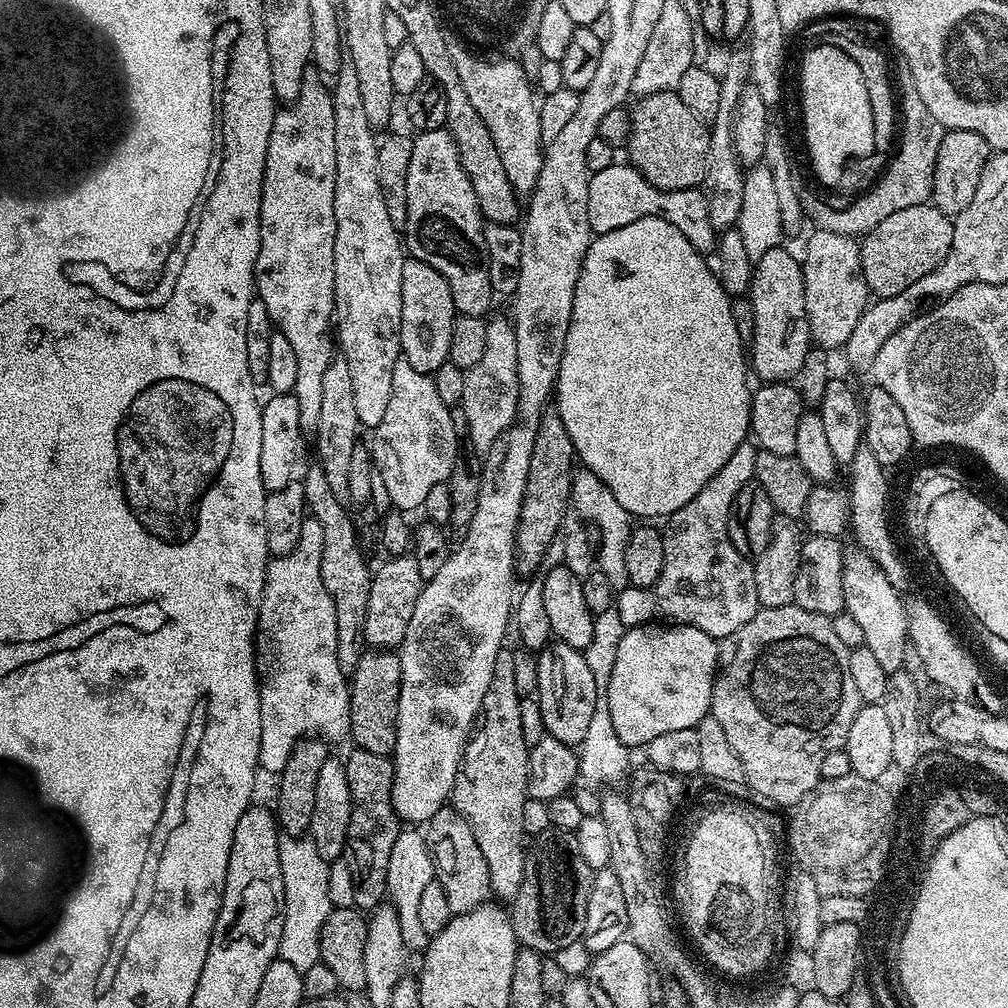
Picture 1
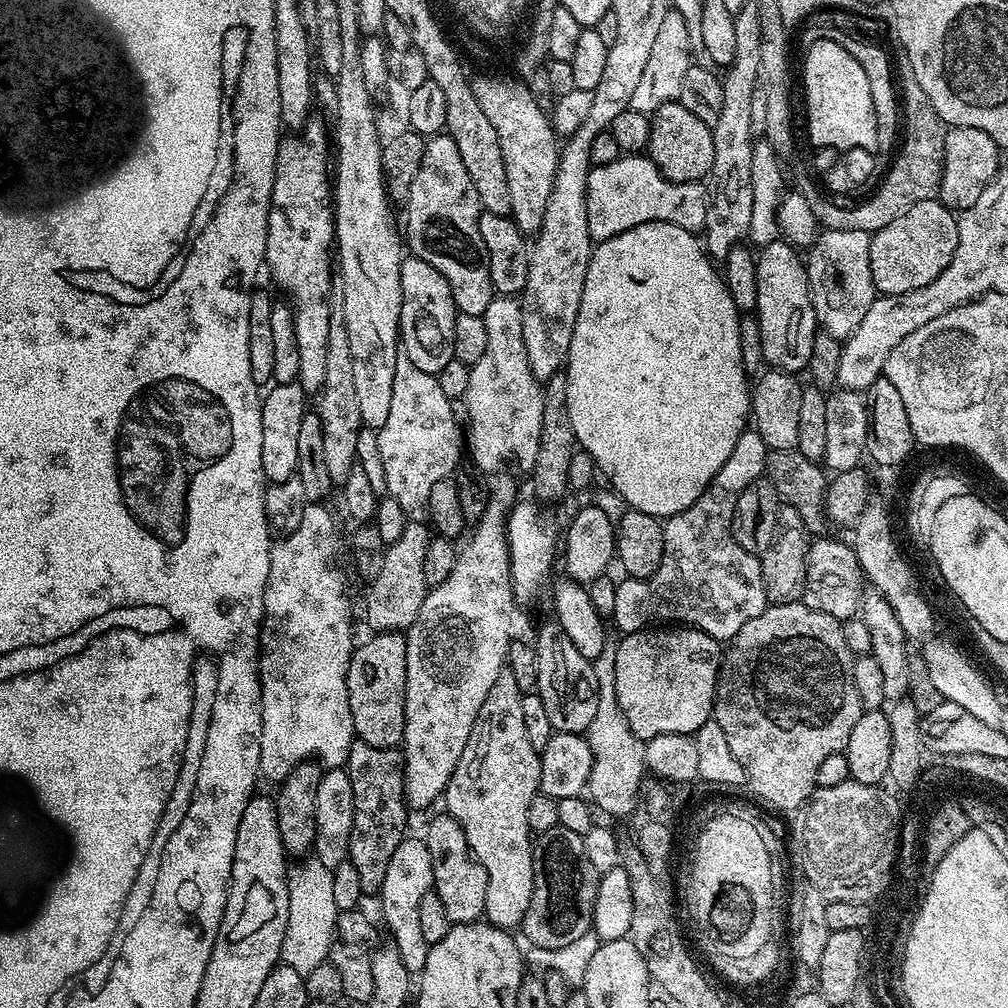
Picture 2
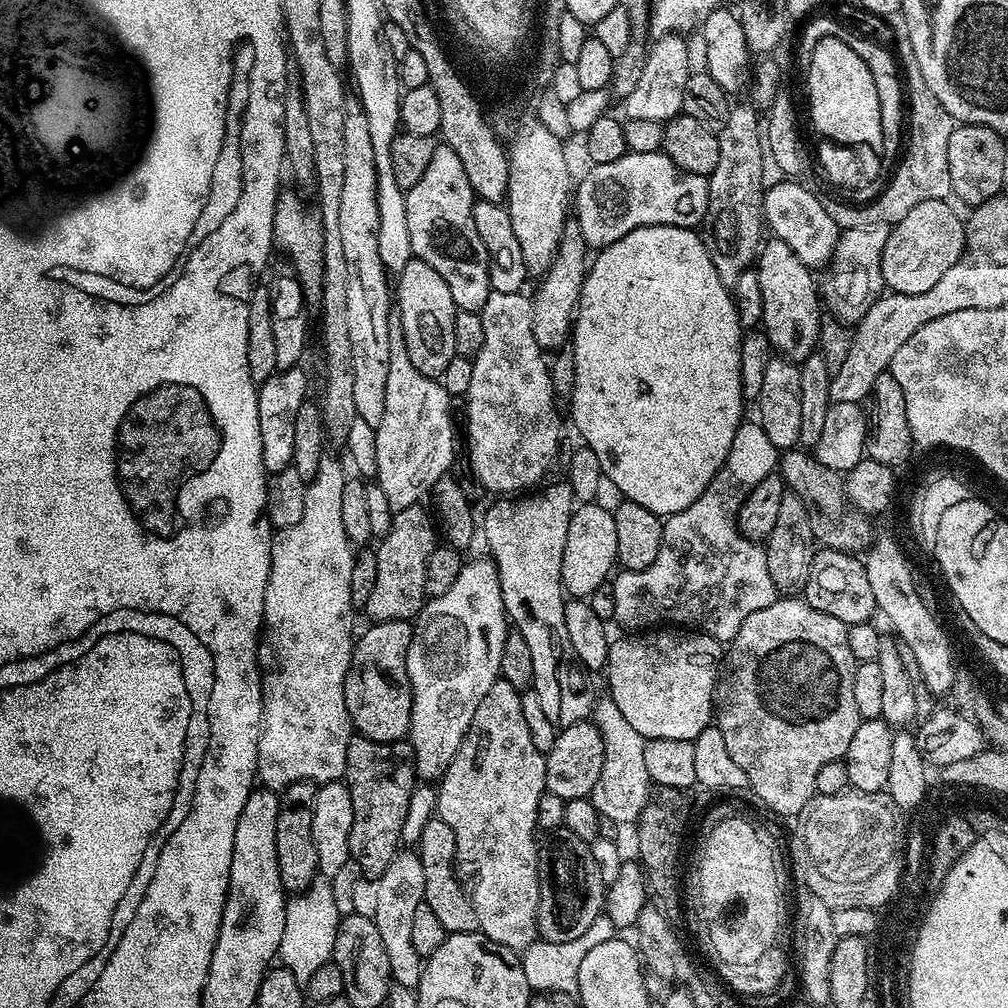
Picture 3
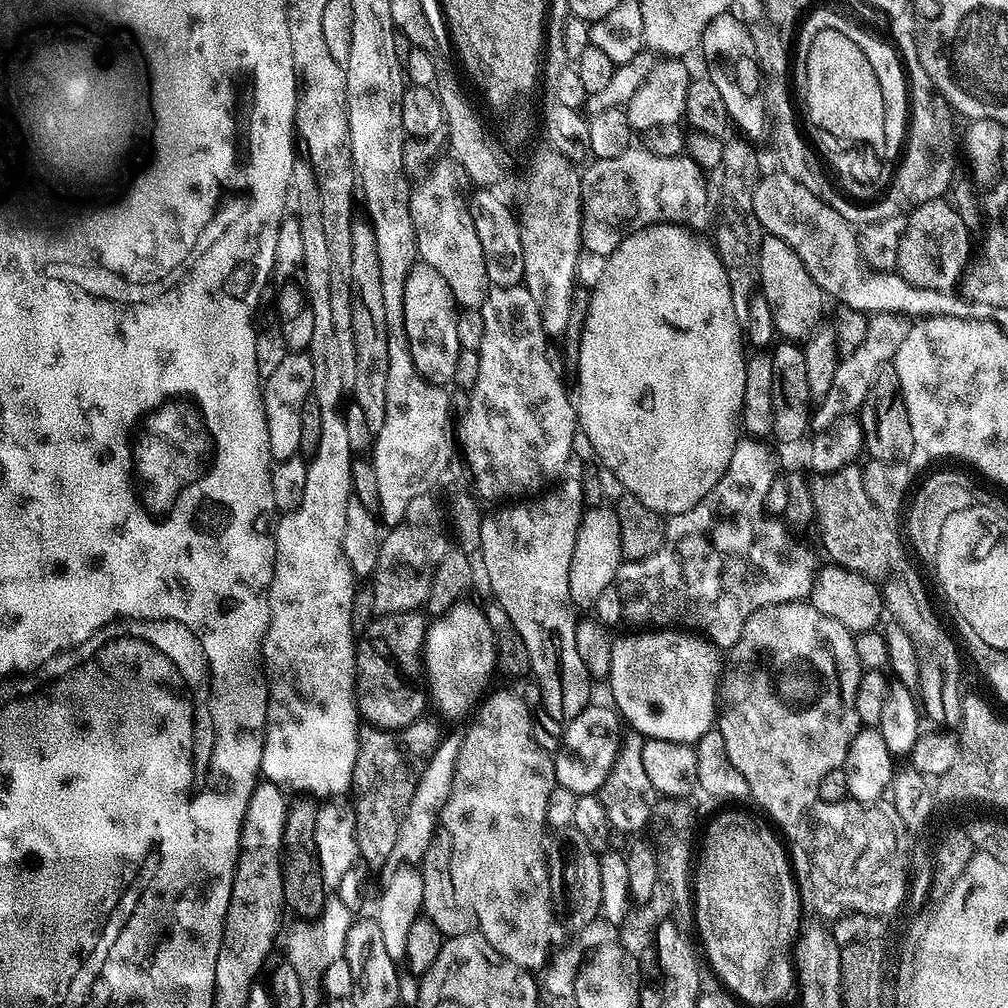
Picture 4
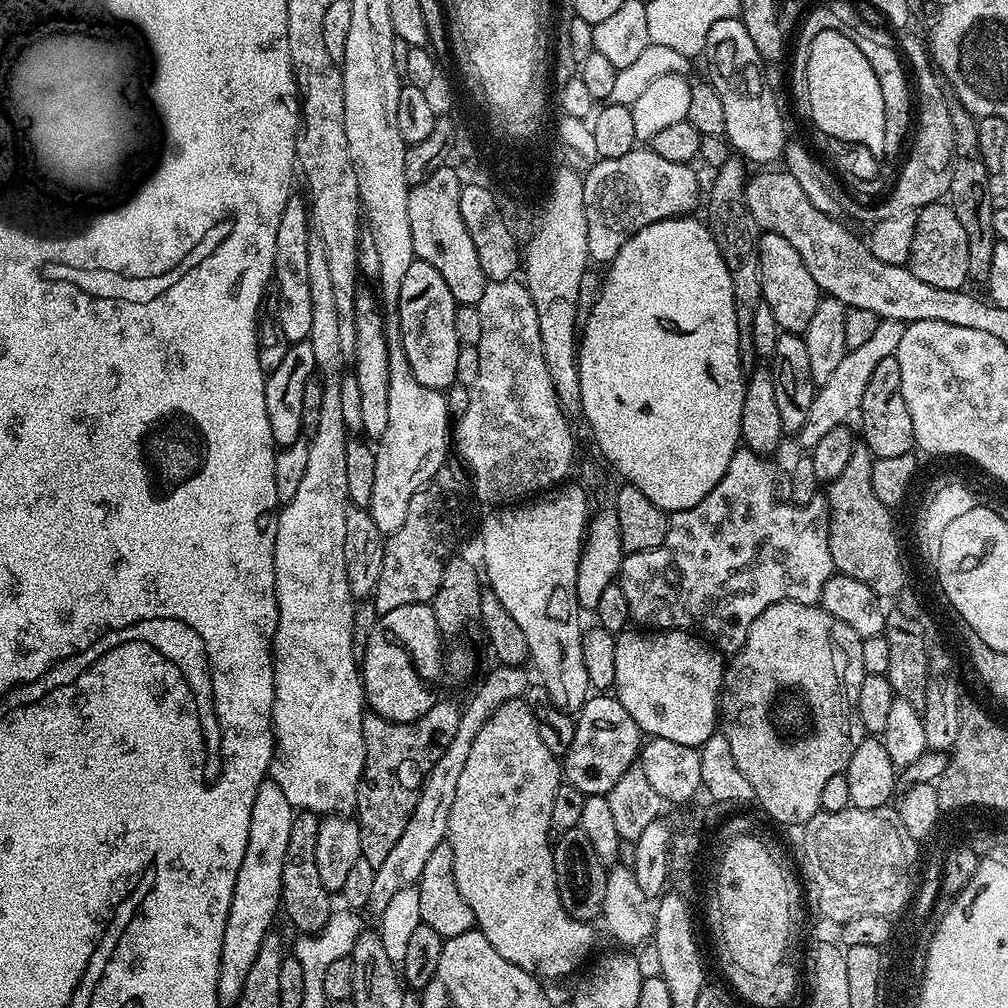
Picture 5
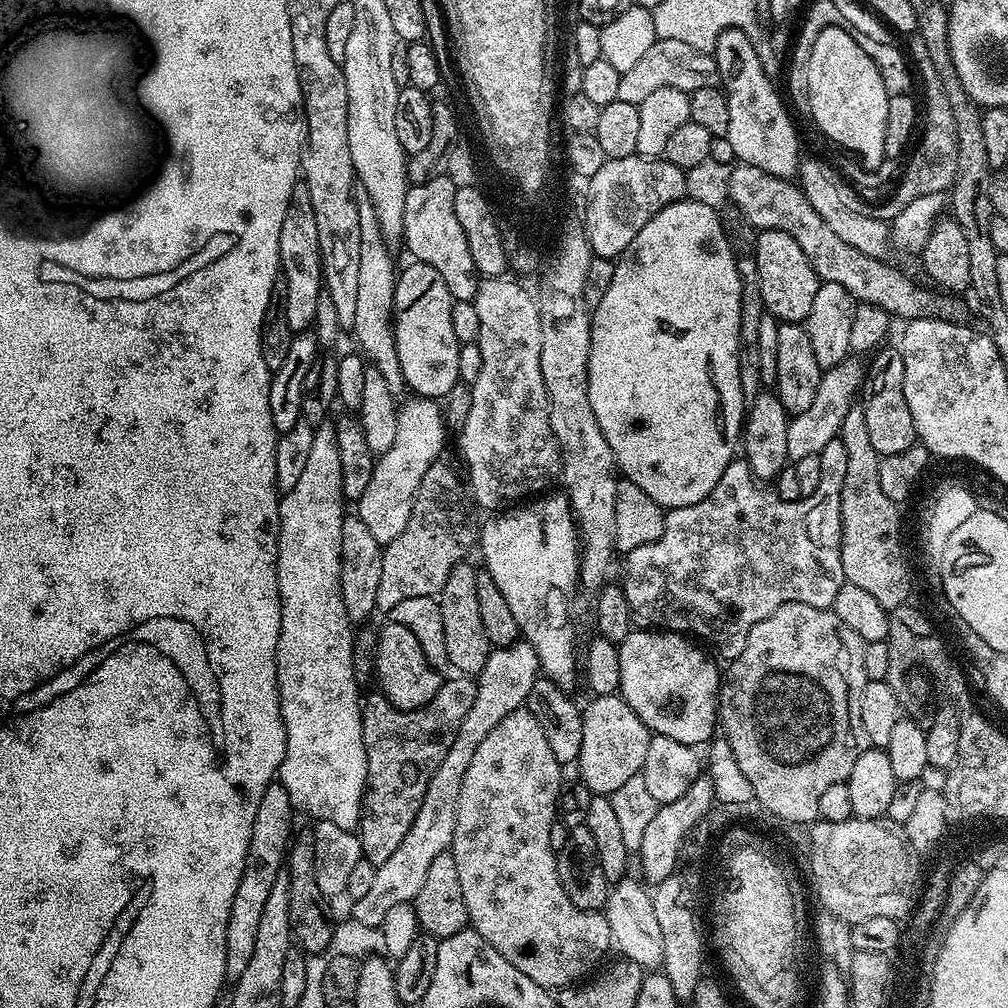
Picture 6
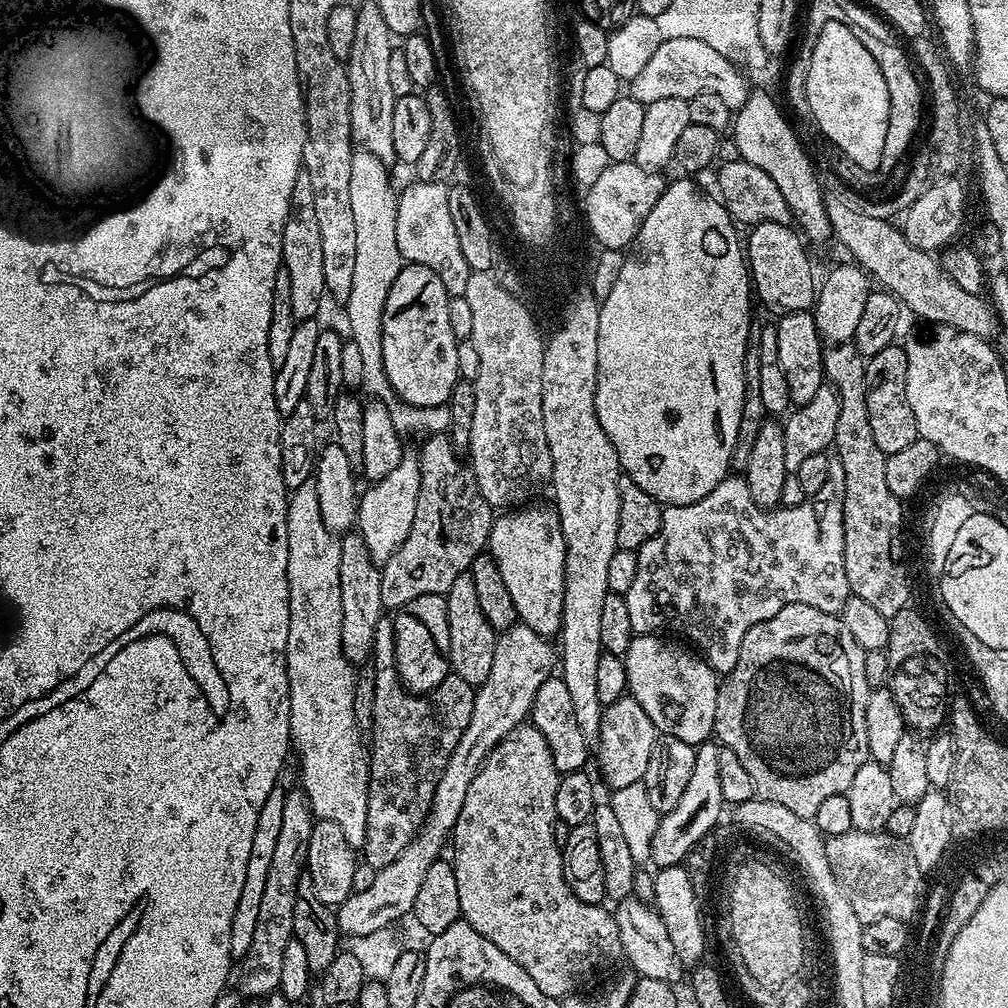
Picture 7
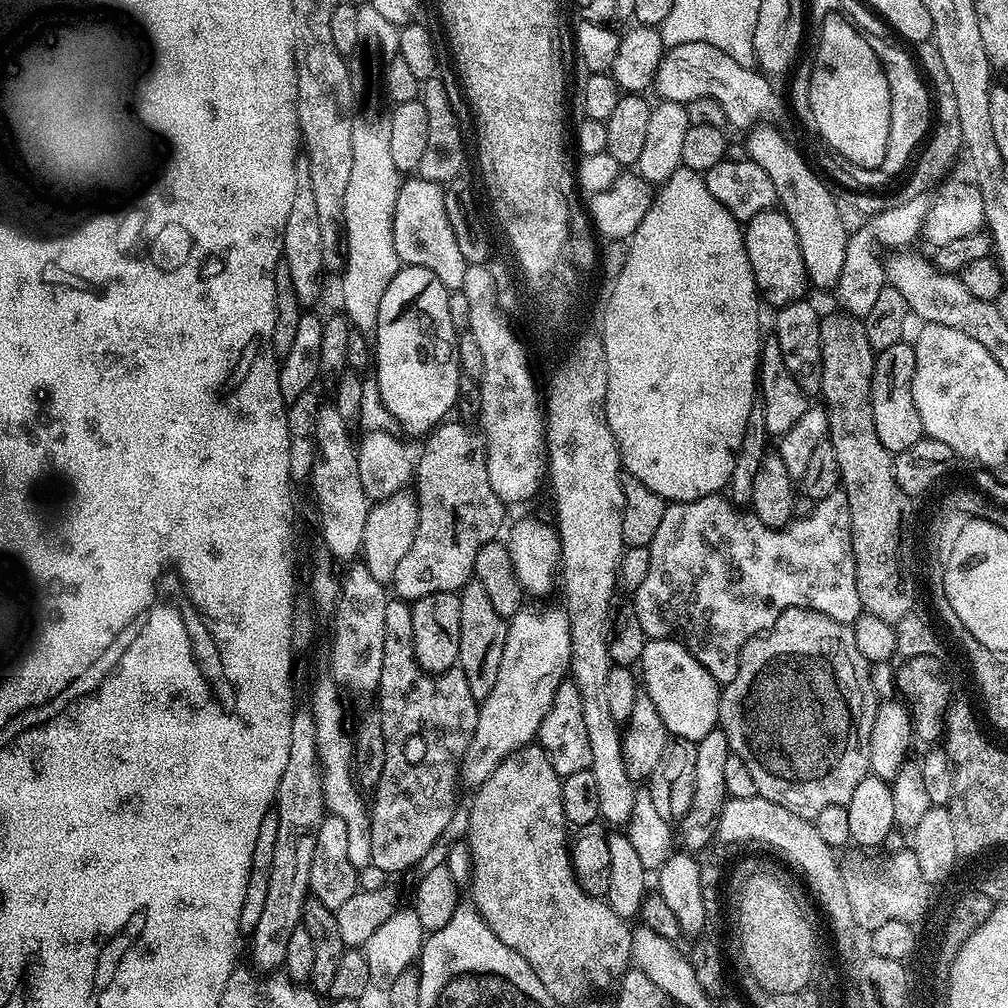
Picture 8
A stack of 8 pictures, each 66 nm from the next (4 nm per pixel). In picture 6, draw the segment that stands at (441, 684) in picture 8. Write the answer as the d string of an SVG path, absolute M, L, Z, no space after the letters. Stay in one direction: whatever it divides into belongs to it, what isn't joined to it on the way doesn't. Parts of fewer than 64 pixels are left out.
M459 674L453 677L453 680L445 679L432 701L418 710L398 710L379 690L369 691L369 696L367 693L363 697L360 717L368 777L364 787L364 807L360 809L358 835L360 855L372 864L386 862L386 858L398 850L402 838L406 838L410 826L414 826L418 806L422 806L422 798L426 798L426 786L430 786L434 770L442 766L446 750L454 746L462 718L466 718L470 706L474 706L475 679Z

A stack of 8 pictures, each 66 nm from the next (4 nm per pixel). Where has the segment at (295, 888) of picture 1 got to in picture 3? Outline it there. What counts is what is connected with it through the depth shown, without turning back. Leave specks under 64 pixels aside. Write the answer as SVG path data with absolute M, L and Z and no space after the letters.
M318 878L308 891L293 895L286 903L286 926L282 930L282 942L278 953L279 963L294 978L306 982L318 966L332 960L334 938L338 934L341 914L334 906L334 890L331 879Z

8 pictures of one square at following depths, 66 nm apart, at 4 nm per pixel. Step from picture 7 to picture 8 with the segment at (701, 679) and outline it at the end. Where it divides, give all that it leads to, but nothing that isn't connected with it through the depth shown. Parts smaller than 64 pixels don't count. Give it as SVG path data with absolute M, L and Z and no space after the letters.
M648 638L645 639L644 649L638 661L638 676L642 681L643 695L654 702L658 710L658 718L666 726L666 730L682 740L701 740L718 726L718 706L720 705L721 685L716 679L692 657L692 650L687 644L676 638Z

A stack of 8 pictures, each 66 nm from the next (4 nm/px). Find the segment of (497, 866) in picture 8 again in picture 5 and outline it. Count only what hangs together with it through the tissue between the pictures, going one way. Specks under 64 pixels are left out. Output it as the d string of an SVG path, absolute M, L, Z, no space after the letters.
M522 698L502 702L486 718L470 746L448 819L446 842L454 850L454 882L458 882L458 894L474 914L476 928L506 962L514 962L537 978L566 975L592 948L593 925L566 914L554 874L550 810L561 782L561 761L542 742L530 706Z

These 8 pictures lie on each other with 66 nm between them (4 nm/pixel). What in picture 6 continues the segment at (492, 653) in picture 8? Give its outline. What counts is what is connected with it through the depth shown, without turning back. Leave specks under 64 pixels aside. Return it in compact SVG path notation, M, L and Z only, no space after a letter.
M461 562L450 570L450 578L446 578L446 586L442 586L440 609L442 610L442 630L444 631L443 655L448 655L450 663L456 667L459 675L469 678L479 676L482 666L486 666L486 658L491 654L493 646L486 638L486 630L482 627L482 614L478 611L478 578L477 569L471 568L468 562Z

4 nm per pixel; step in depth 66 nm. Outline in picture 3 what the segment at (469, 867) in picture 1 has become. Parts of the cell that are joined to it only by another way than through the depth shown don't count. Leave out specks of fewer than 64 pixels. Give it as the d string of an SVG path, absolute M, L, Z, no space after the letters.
M438 818L428 820L418 841L418 855L426 874L424 903L434 910L438 922L442 922L445 933L477 931L480 926L478 914L456 870L454 830L450 830L450 826L446 826L446 822Z

